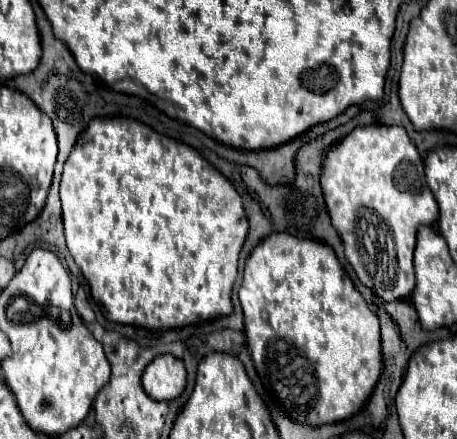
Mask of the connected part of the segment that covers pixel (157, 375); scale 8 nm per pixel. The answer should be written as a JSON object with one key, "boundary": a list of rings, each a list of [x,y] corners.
{"boundary":[[[174,355],[156,357],[142,377],[144,391],[156,401],[172,401],[182,395],[186,387],[186,369],[182,359]]]}

